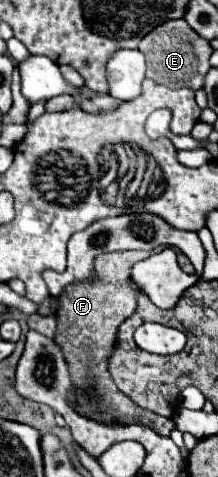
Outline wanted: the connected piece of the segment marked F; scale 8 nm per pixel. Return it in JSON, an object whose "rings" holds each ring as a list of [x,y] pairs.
{"rings":[[[108,252],[94,258],[94,278],[86,284],[70,284],[58,296],[56,312],[56,336],[54,342],[60,346],[70,368],[70,378],[74,384],[74,404],[72,408],[82,416],[102,422],[102,424],[146,424],[154,428],[160,436],[170,436],[176,428],[172,418],[162,418],[150,410],[136,406],[126,394],[118,390],[110,372],[108,360],[116,346],[120,324],[134,312],[136,294],[128,284],[130,268],[134,262],[144,260],[148,252]]]}

